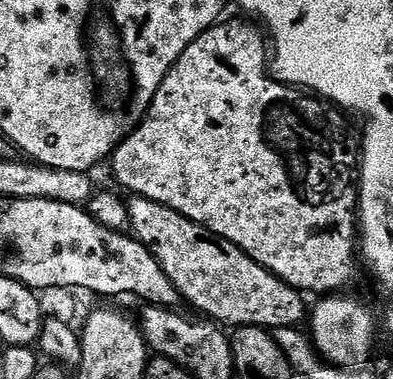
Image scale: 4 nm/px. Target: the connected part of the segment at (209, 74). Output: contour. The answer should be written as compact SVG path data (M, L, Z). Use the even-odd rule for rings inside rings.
M220 21L199 35L197 41L193 41L193 45L189 45L185 49L185 53L181 53L181 57L175 62L173 69L169 69L161 89L157 89L151 106L147 109L147 114L142 116L140 123L143 124L132 135L130 132L115 148L109 160L109 166L111 166L112 173L115 174L116 181L124 187L124 189L122 188L124 192L131 191L127 193L132 196L140 195L149 201L157 201L161 205L189 217L194 223L202 223L214 235L219 235L223 239L228 239L233 245L237 245L246 255L253 257L253 261L257 261L262 267L272 271L278 279L285 281L291 287L304 293L316 291L316 296L319 297L326 296L328 293L339 293L342 292L339 291L342 287L347 287L354 281L359 267L361 271L361 263L357 258L357 199L355 195L340 195L330 201L319 201L319 204L314 207L311 203L303 203L304 196L290 188L291 172L284 156L275 148L267 145L263 136L269 109L280 102L281 87L269 74L269 43L264 32L260 31L251 23Z

